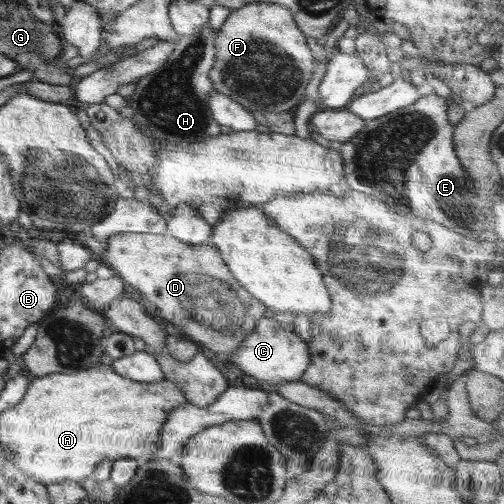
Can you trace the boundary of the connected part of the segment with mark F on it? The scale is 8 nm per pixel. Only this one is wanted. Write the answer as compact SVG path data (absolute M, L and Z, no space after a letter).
M250 2L228 15L222 29L215 33L213 40L215 60L209 80L213 90L243 106L248 112L252 110L266 110L266 112L284 112L304 100L307 85L315 71L315 54L307 46L307 37L298 30L292 20L292 12L278 4L266 2Z

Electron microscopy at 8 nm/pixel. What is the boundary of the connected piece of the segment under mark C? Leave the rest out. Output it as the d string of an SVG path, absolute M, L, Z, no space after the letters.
M262 317L256 321L252 333L247 334L242 345L232 353L230 360L245 374L276 385L300 380L310 365L310 352L308 343L296 332L292 332L285 324L278 324L273 318Z

